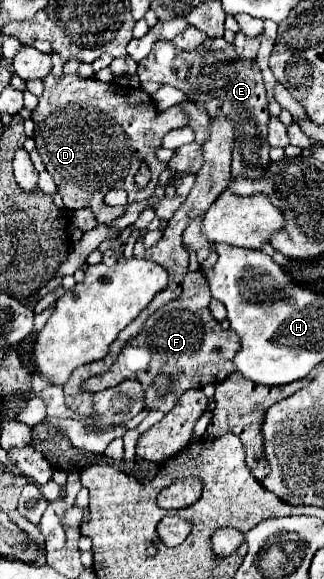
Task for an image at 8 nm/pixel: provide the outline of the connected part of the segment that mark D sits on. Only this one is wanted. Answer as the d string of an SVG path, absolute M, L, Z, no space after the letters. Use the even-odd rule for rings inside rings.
M77 73L73 75L61 75L53 77L47 75L43 79L45 91L39 97L39 105L33 111L35 121L35 143L37 151L43 157L45 169L51 173L53 181L57 183L57 191L63 197L63 203L67 209L91 209L95 213L97 223L111 223L115 217L121 217L125 207L109 207L105 205L103 197L111 189L125 189L129 195L127 203L145 201L153 195L157 179L161 171L167 167L167 163L161 163L153 149L161 147L161 139L165 133L185 127L187 115L181 111L179 105L169 107L167 111L157 111L153 105L151 95L147 95L143 89L133 89L129 85L117 85L115 81L103 83L99 79L83 79ZM147 163L151 171L151 181L147 187L139 187L135 183L135 175L139 173L139 165Z

